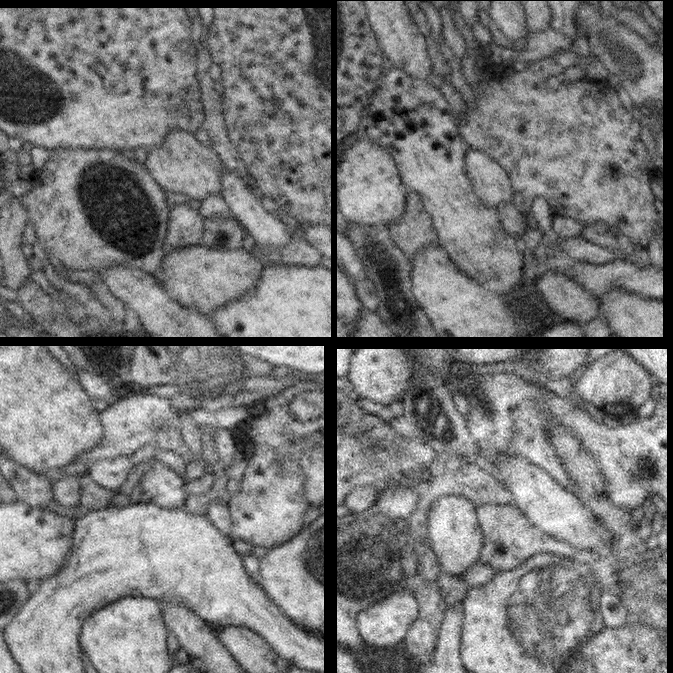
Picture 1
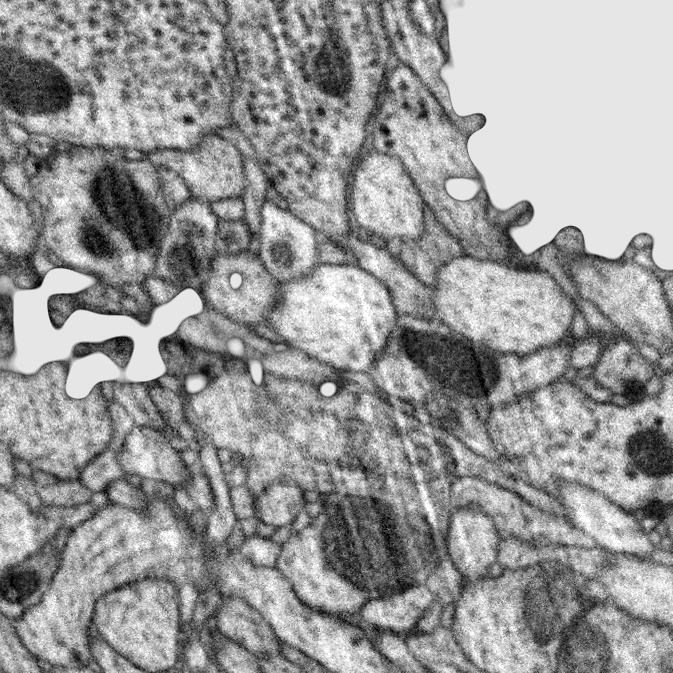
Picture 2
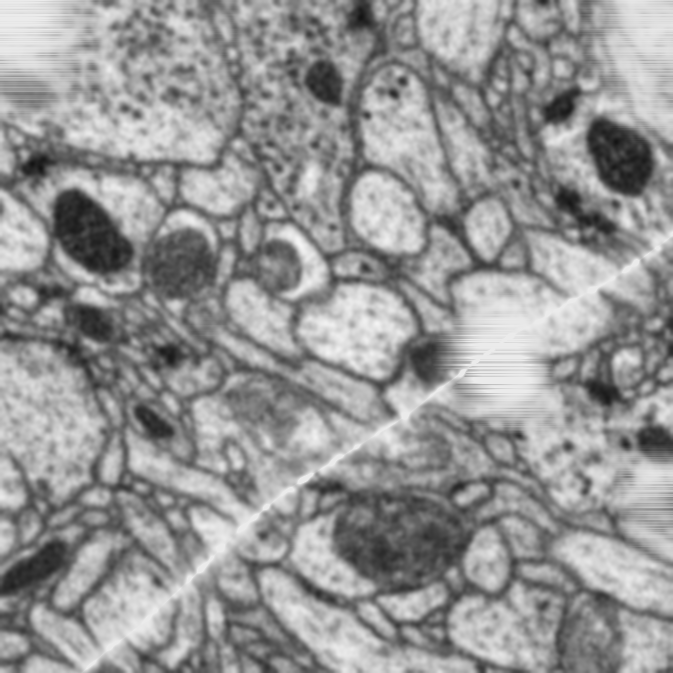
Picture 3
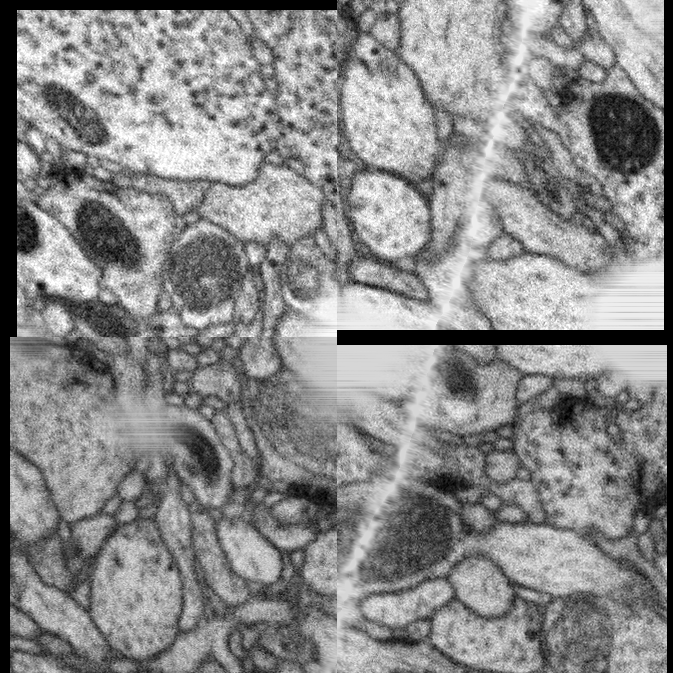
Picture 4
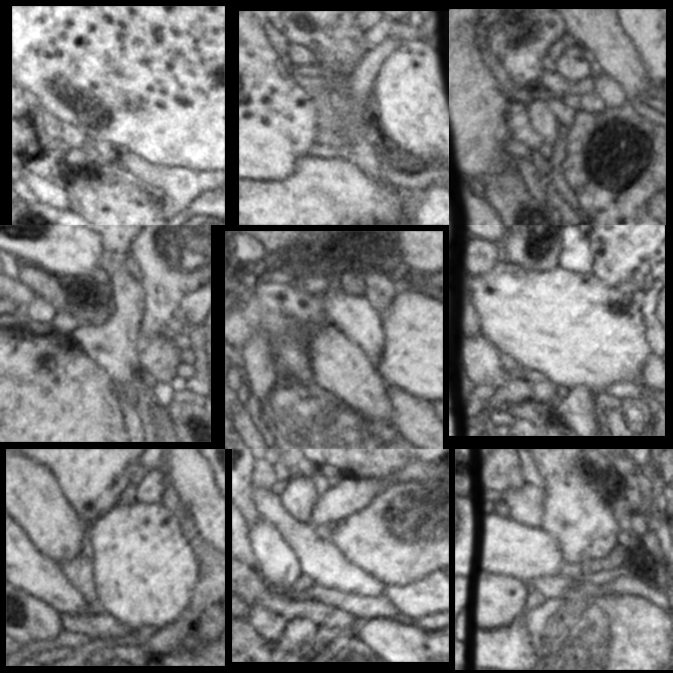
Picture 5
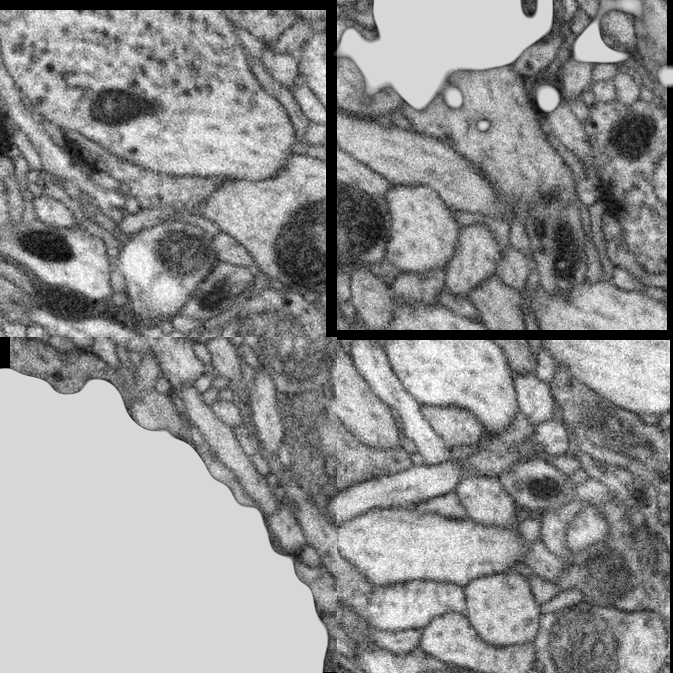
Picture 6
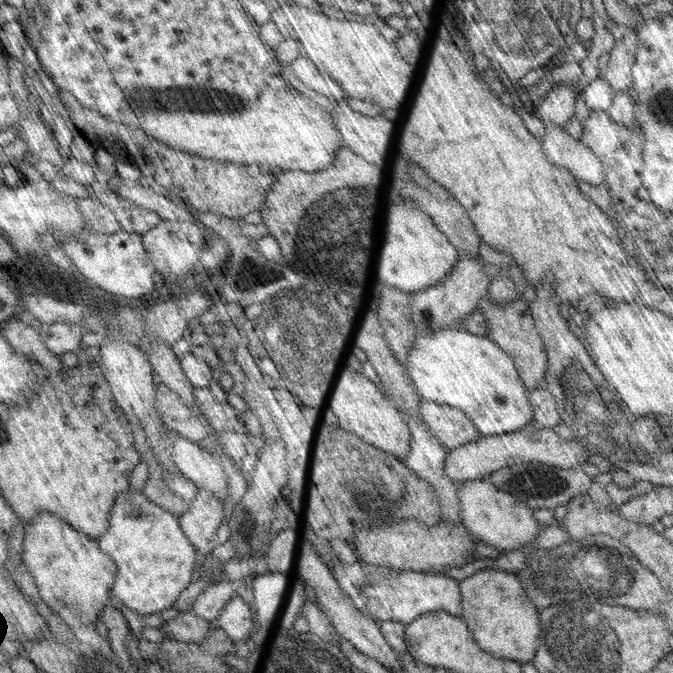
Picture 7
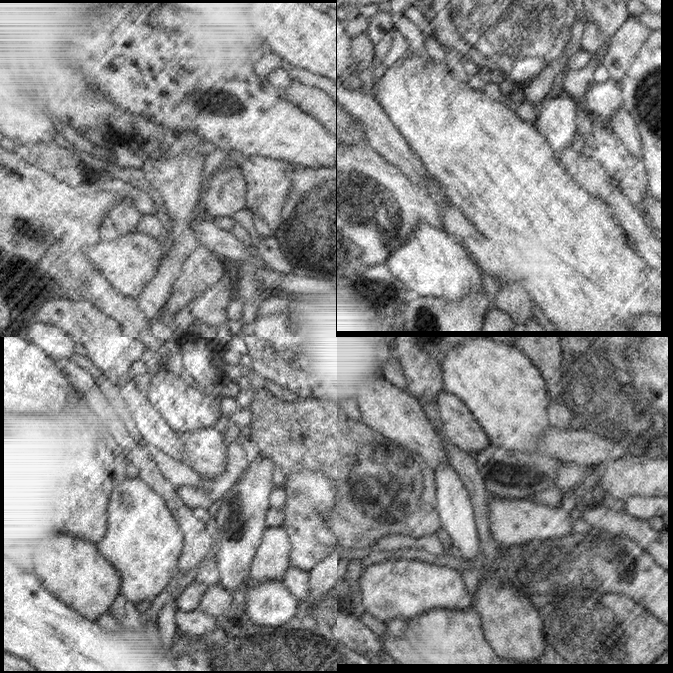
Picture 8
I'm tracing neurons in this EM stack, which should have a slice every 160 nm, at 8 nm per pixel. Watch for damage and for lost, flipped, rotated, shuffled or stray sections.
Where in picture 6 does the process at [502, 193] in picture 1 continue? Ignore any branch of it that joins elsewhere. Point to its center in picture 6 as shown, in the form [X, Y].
[476, 258]

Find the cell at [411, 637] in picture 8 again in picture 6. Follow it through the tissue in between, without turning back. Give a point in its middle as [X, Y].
[450, 637]

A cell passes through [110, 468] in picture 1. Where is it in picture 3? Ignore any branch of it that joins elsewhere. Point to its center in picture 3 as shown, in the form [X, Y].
[146, 460]

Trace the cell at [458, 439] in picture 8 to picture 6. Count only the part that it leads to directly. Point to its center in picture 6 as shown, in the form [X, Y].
[458, 426]

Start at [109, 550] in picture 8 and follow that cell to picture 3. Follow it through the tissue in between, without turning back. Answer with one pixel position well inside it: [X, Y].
[127, 617]

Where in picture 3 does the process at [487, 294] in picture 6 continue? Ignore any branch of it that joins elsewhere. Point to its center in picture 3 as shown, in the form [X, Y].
[448, 256]

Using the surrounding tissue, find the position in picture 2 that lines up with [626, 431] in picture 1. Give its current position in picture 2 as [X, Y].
[632, 419]

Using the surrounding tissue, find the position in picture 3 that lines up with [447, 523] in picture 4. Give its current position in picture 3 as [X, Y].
[459, 517]

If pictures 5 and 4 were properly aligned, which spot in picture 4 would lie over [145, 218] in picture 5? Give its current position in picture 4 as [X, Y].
[138, 230]

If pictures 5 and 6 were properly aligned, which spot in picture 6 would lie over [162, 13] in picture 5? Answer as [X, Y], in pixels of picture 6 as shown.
[132, 17]

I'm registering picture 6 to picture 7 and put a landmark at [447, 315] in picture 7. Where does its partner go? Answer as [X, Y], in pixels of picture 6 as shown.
[459, 312]

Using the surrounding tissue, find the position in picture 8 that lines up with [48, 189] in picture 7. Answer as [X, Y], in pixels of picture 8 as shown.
[37, 189]

